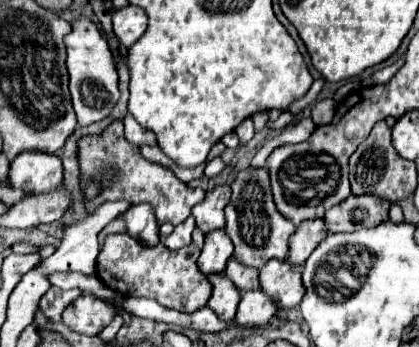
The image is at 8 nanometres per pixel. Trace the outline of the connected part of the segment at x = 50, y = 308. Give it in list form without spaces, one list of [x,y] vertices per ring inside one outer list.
[[[50,287],[40,301],[40,311],[50,319],[50,321],[60,321],[62,311],[80,295],[78,289],[70,289],[70,291],[60,291],[56,287]]]

